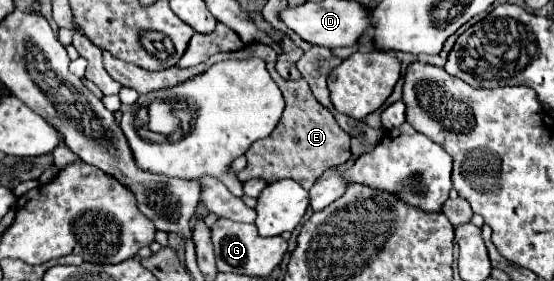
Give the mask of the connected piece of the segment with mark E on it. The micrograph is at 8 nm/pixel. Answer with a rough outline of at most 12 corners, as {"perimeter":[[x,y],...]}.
{"perimeter":[[274,71],[284,95],[270,137],[244,153],[240,181],[294,179],[308,191],[326,169],[350,159],[350,137],[306,81]]}

